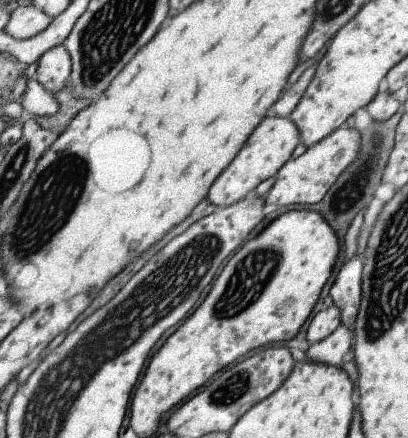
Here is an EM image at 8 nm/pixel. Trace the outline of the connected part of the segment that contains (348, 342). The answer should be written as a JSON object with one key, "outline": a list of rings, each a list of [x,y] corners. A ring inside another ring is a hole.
{"outline":[[[339,325],[330,335],[322,341],[313,343],[306,349],[306,360],[320,365],[331,365],[338,367],[342,363],[342,357],[350,351],[353,345],[353,331],[346,329],[344,325]]]}

